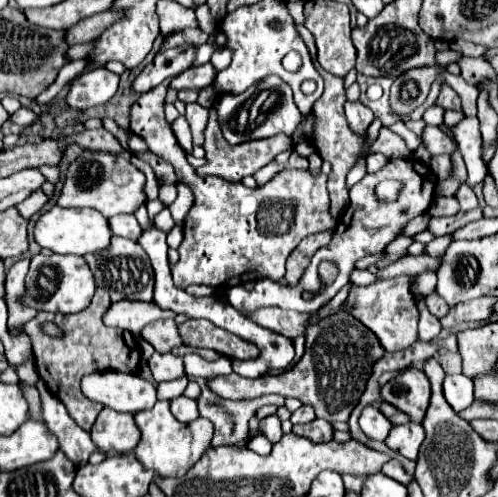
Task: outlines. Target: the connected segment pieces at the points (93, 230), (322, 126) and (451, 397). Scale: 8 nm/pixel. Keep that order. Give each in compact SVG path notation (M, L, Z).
M53 205L45 213L41 213L41 217L37 219L33 229L33 239L41 247L51 249L53 253L85 255L85 253L95 253L107 247L111 239L111 231L109 231L107 219L95 209L63 209L59 205Z
M317 67L317 71L325 79L325 91L313 105L315 125L313 125L313 133L309 137L309 143L315 147L319 157L329 161L331 167L333 167L333 171L329 175L329 181L327 181L327 189L329 189L329 195L331 195L331 215L337 219L339 215L343 215L343 211L349 205L349 189L345 187L345 177L347 177L349 169L357 163L357 159L365 155L367 135L355 135L347 125L347 119L345 119L345 113L343 113L343 101L345 101L343 79L327 73L321 67Z
M445 375L443 395L455 411L463 411L473 403L473 383L467 375Z

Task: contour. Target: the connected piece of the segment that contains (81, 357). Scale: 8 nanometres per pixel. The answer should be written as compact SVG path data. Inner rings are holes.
M99 287L87 309L83 309L75 315L37 313L37 317L33 317L23 327L25 333L33 341L33 347L43 347L43 357L35 357L39 377L45 381L49 391L67 407L71 419L85 431L91 431L99 411L103 409L103 405L91 403L91 401L87 401L87 397L83 397L83 393L79 391L81 377L89 375L89 373L95 373L95 371L131 371L131 373L137 373L137 365L139 365L139 359L141 359L139 343L135 341L133 335L125 333L123 329L103 327L101 317L107 311L109 305L111 305L111 299L109 299L107 291L103 291L103 287ZM43 323L55 323L63 331L63 335L61 337L51 337L51 335L43 333L41 327L39 327ZM123 337L129 337L129 347L127 347Z

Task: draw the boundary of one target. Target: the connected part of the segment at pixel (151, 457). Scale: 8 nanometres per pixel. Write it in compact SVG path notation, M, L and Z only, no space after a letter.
M157 401L151 409L135 413L135 423L141 431L141 441L137 443L133 453L145 469L151 469L161 477L179 477L187 473L191 463L199 461L213 437L213 425L207 419L199 417L189 425L179 423L169 411L169 401Z

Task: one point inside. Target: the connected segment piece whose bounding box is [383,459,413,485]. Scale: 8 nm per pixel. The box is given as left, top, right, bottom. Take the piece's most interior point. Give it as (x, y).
(394, 469)

